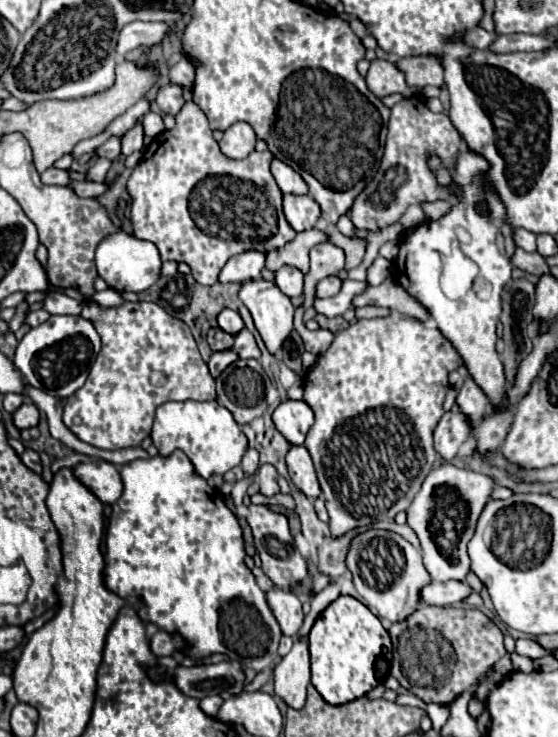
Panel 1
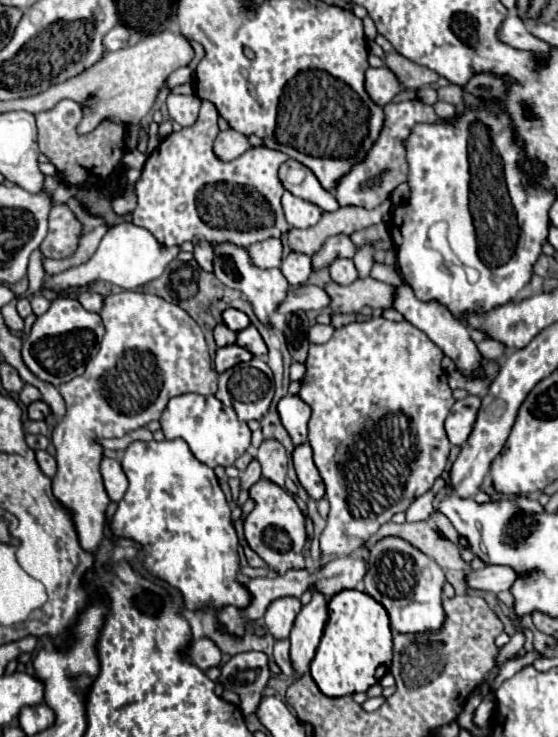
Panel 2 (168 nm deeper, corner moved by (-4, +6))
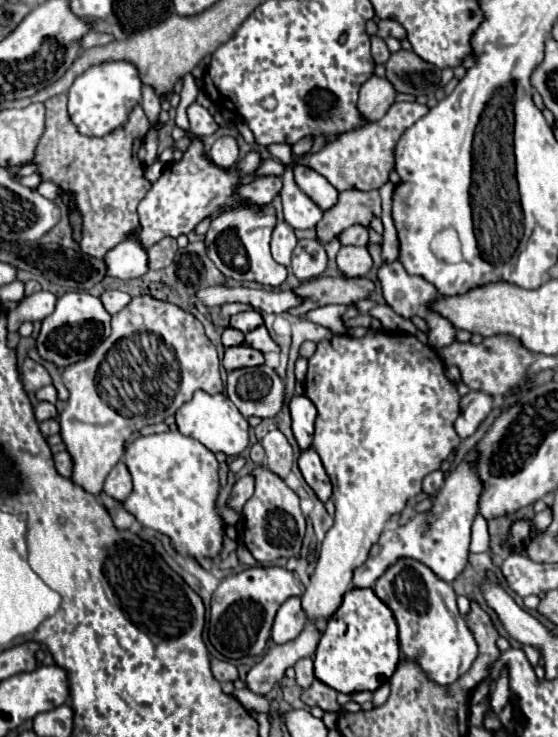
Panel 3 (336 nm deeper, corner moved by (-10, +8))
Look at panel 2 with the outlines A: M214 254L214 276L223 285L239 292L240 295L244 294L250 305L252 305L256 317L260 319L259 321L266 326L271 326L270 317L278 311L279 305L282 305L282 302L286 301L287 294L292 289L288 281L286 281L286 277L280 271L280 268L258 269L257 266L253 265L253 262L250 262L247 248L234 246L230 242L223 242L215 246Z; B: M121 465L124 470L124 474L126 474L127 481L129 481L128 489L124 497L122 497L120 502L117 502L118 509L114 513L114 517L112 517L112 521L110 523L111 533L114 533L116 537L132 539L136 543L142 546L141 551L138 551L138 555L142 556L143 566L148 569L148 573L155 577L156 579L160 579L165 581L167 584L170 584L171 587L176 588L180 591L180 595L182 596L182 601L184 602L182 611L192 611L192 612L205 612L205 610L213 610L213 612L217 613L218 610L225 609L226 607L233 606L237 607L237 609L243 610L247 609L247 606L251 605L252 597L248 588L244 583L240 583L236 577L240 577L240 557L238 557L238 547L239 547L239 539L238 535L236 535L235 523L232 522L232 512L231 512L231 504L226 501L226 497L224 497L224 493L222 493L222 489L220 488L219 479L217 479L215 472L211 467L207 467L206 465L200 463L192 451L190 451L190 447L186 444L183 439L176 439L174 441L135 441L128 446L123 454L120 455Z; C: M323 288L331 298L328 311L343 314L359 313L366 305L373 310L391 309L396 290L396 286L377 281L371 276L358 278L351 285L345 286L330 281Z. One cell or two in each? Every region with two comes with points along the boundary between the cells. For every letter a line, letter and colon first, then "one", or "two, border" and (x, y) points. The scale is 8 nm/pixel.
A: one
B: one
C: one

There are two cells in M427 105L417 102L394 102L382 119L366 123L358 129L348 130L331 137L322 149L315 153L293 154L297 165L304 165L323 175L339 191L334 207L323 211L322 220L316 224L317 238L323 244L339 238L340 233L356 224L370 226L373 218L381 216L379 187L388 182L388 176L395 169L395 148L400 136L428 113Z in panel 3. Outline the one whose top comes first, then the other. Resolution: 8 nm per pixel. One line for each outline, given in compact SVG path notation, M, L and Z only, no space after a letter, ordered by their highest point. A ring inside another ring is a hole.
M394 102L382 119L366 123L358 129L348 130L338 137L331 137L331 140L315 153L293 154L293 161L323 175L339 192L348 189L379 190L379 187L388 182L390 172L395 169L395 148L400 136L428 111L427 105L417 102Z
M348 189L339 192L334 207L323 211L322 220L316 224L317 238L323 244L339 238L340 233L356 224L370 226L373 218L381 216L379 190Z

